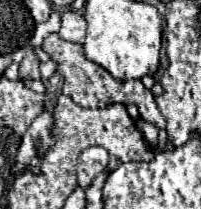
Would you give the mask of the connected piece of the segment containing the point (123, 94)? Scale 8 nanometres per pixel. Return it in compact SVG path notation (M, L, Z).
M50 33L44 43L42 43L42 49L50 55L50 59L54 59L58 63L58 73L64 77L64 87L62 87L62 93L68 95L76 105L80 107L90 107L90 109L96 109L96 107L108 107L112 103L124 103L124 105L138 105L138 111L140 111L140 117L152 125L156 125L158 129L162 129L166 125L162 113L158 111L156 107L156 101L152 97L152 93L142 85L142 81L116 81L104 67L100 67L98 63L86 59L84 55L84 47L82 45L76 45L76 43L68 43L64 39L60 39L58 33Z

